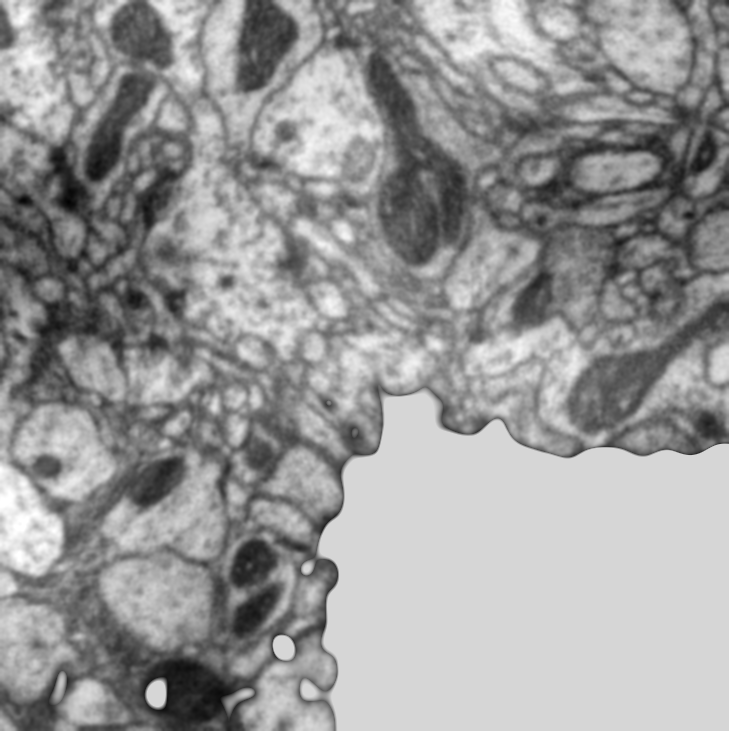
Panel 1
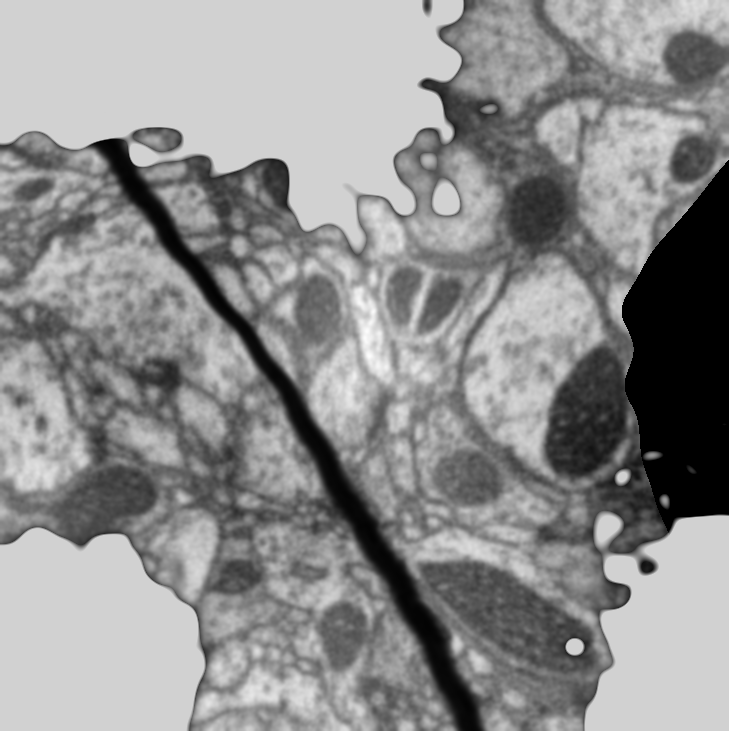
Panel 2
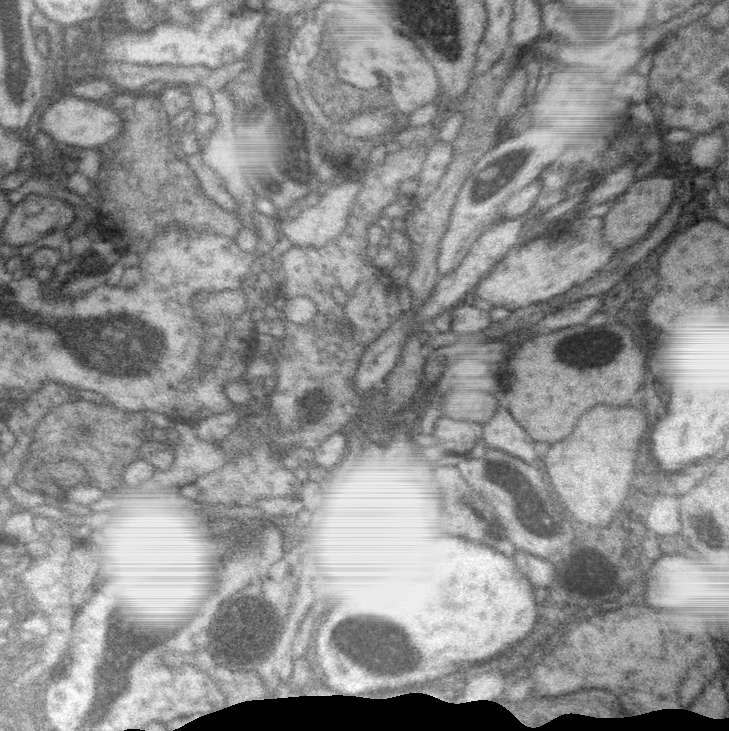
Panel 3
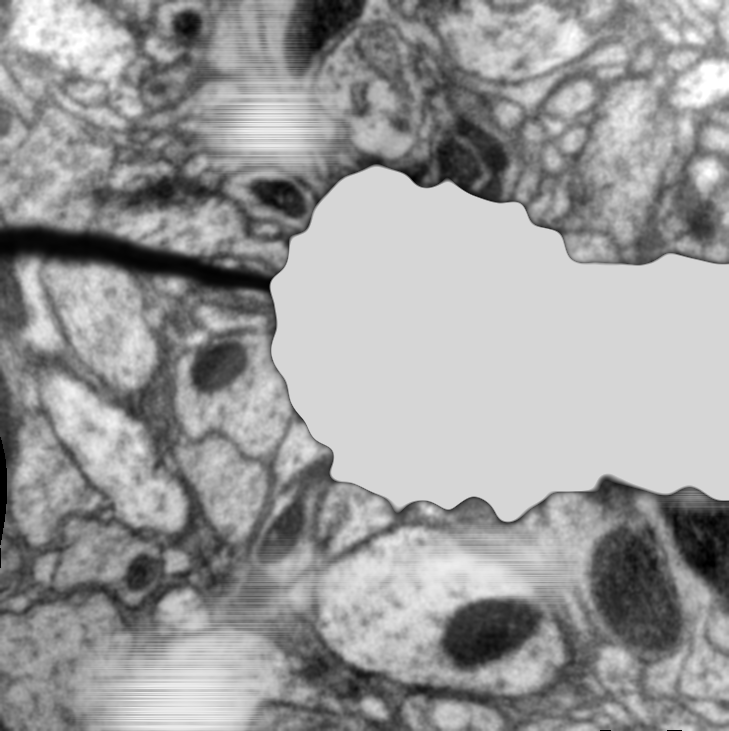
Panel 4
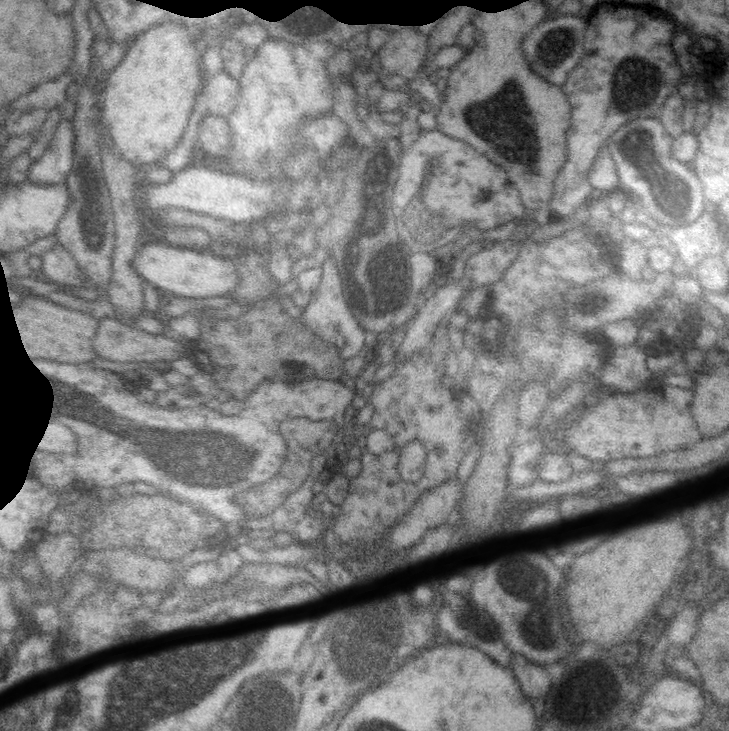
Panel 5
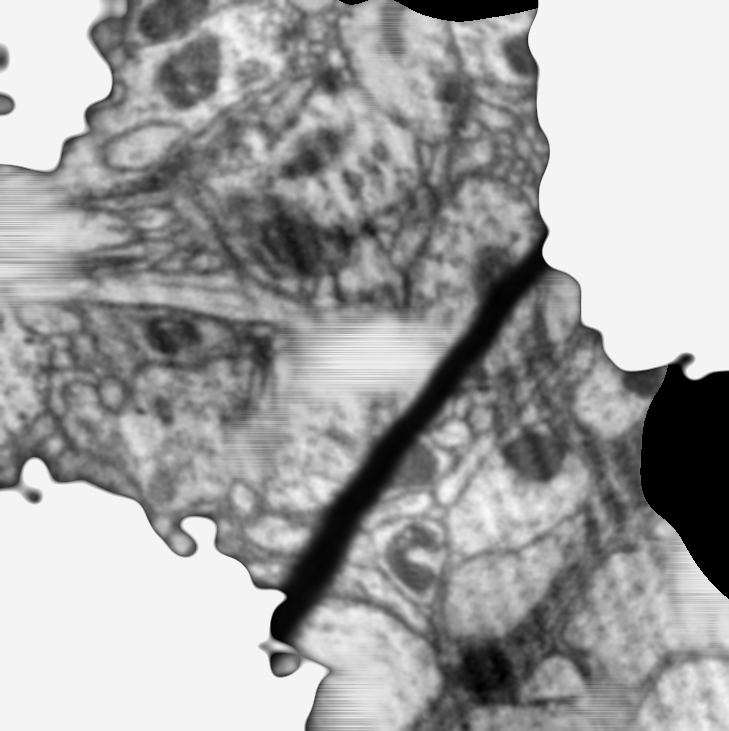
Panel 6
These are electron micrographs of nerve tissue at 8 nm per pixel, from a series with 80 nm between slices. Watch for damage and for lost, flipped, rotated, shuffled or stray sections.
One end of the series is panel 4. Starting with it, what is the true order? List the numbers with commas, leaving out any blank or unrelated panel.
4, 3, 5, 1, 2, 6

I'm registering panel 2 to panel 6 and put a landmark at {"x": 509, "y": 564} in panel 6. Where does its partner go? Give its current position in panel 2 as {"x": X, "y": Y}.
{"x": 426, "y": 193}

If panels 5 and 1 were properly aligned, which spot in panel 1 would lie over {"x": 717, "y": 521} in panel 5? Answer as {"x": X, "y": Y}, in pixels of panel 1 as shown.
{"x": 77, "y": 550}

